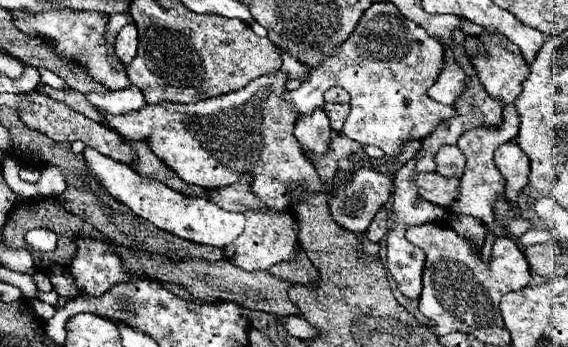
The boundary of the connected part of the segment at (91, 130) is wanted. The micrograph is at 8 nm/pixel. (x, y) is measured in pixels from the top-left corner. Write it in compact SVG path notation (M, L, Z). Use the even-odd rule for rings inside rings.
M42 91L26 93L26 99L32 103L32 107L30 109L18 109L18 115L20 115L20 119L22 119L22 123L26 127L38 129L40 133L48 135L54 141L82 141L86 147L92 147L92 149L100 151L102 155L106 155L106 157L110 157L114 161L126 163L130 167L138 161L134 149L120 135L114 135L114 131L108 131L104 125L100 125L100 123L72 111L66 103L56 103L50 97L46 97Z

